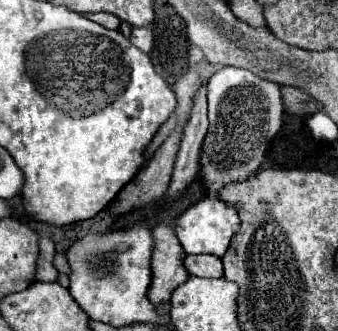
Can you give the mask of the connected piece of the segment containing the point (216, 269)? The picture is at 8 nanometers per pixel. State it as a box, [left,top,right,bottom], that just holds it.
[184,254,224,278]

